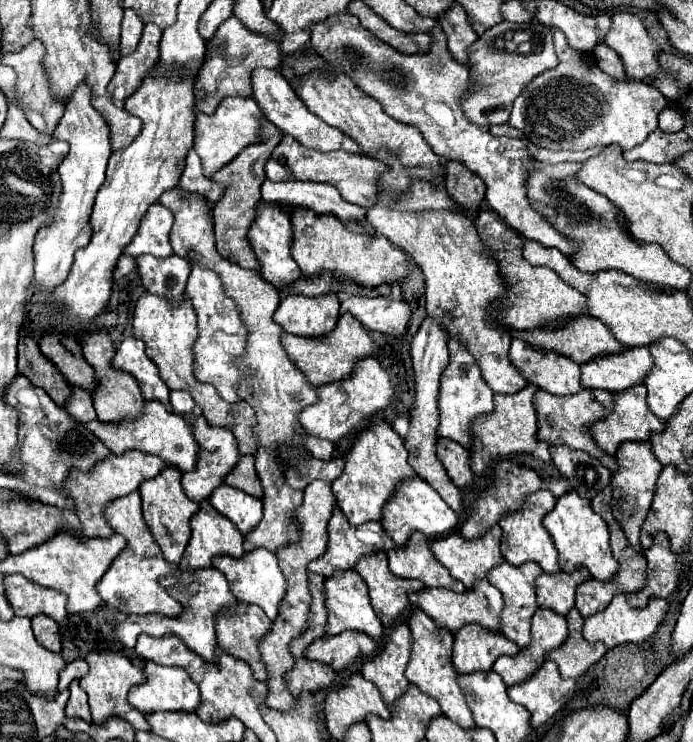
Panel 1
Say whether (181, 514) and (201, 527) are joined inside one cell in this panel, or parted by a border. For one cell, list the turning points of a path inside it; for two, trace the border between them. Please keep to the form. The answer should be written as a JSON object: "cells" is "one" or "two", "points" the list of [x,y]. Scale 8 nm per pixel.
{"cells":"two","points":[[178,564],[182,560],[184,551],[190,542],[190,523],[192,517],[200,510],[200,504]]}

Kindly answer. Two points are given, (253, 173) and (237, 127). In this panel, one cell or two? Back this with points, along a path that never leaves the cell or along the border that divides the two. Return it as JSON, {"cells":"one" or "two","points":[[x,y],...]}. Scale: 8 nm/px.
{"cells":"two","points":[[213,178],[218,171],[221,171],[228,163],[231,163],[242,151],[262,142],[261,132],[264,130],[264,123],[267,120]]}

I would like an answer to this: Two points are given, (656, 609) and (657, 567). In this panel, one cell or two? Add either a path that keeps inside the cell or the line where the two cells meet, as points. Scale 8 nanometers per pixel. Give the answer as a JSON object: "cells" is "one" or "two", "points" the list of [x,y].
{"cells":"two","points":[[626,594],[626,597],[628,598],[630,605],[636,609],[643,609],[650,599],[667,598]]}

